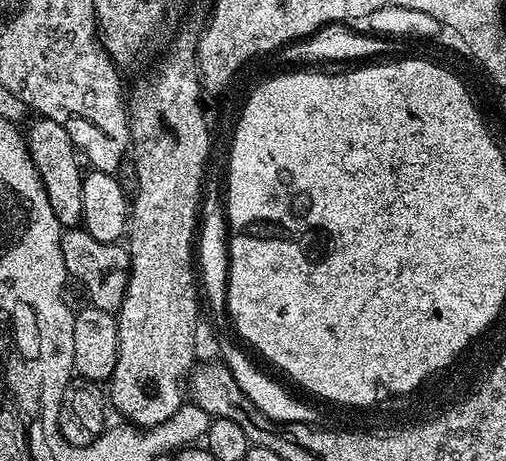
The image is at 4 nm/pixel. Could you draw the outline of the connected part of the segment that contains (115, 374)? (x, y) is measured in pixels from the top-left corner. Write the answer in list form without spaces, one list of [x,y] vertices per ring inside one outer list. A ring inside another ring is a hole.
[[[180,40],[176,44],[176,49],[161,62],[156,68],[156,76],[144,76],[132,88],[132,96],[127,101],[128,109],[128,130],[130,133],[130,160],[136,163],[134,175],[136,178],[136,190],[130,200],[130,223],[126,233],[126,247],[130,258],[130,274],[128,275],[128,285],[126,294],[120,303],[120,311],[116,316],[118,326],[118,358],[112,371],[110,381],[110,404],[117,408],[122,415],[128,419],[129,425],[141,430],[153,428],[162,422],[166,422],[180,409],[181,404],[186,400],[186,381],[197,363],[197,356],[192,352],[192,347],[198,343],[198,329],[193,319],[192,312],[196,312],[198,305],[192,304],[192,278],[198,274],[194,267],[194,252],[190,248],[192,236],[193,219],[196,210],[196,184],[200,184],[200,164],[204,164],[204,124],[200,124],[200,108],[196,108],[196,80],[192,80],[190,72],[196,68],[196,49],[193,41]]]

